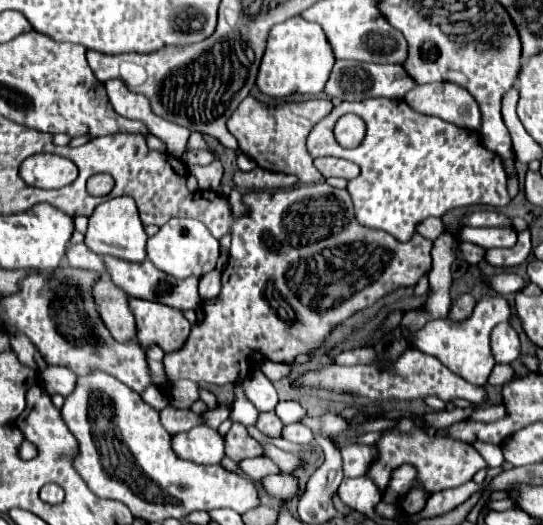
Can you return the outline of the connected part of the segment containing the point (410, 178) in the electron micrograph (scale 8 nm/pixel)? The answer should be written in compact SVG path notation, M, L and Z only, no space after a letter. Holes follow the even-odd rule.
M368 98L364 102L342 102L312 128L306 146L312 158L336 156L360 166L360 176L348 182L358 222L390 232L398 240L410 240L416 226L430 216L444 218L454 208L474 204L502 208L510 202L502 158L480 142L478 132L452 126L436 116L418 114L404 100ZM348 112L358 114L366 124L362 144L352 150L338 146L332 136L336 120Z

